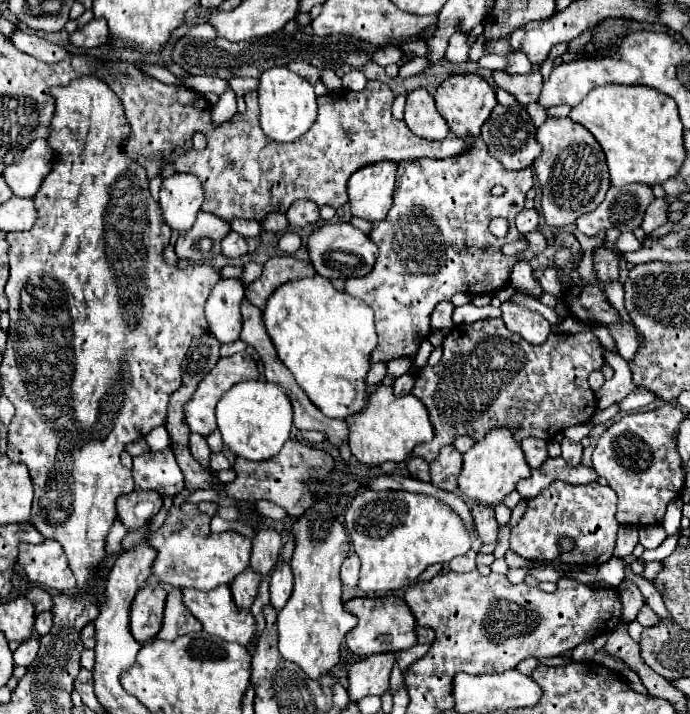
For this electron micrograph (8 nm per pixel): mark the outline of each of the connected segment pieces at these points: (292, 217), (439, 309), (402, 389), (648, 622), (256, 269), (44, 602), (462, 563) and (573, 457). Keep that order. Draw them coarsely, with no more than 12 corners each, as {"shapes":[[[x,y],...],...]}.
{"shapes":[[[299,200],[287,210],[293,228],[319,222],[315,202]],[[439,302],[431,314],[431,326],[453,328],[453,302]],[[411,374],[395,378],[395,396],[407,396],[415,384]],[[643,604],[635,618],[643,628],[659,624],[657,614]],[[251,262],[243,266],[239,282],[249,286],[259,278],[261,266]],[[31,588],[27,598],[37,614],[53,608],[53,598],[43,588]],[[476,552],[453,558],[449,569],[457,573],[476,568]],[[561,442],[561,456],[573,466],[581,462],[581,442]]]}

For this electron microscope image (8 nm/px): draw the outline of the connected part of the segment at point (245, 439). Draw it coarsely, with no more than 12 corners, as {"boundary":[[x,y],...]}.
{"boundary":[[235,384],[217,404],[225,446],[263,462],[289,440],[293,410],[275,384]]}

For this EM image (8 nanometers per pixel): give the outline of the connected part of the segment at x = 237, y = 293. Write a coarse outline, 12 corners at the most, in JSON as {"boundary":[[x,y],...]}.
{"boundary":[[217,282],[205,304],[209,330],[221,344],[239,340],[245,288]]}

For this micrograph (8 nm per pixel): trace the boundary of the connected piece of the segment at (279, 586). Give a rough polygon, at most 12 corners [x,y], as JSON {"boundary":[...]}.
{"boundary":[[279,562],[271,574],[271,606],[281,610],[293,590],[289,564]]}

